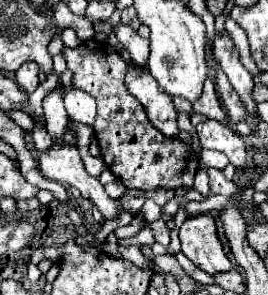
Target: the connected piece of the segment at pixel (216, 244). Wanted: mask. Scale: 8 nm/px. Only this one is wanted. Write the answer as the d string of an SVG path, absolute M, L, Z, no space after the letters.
M197 214L187 218L179 230L179 240L181 252L207 274L233 268L223 250L217 224L211 214Z

